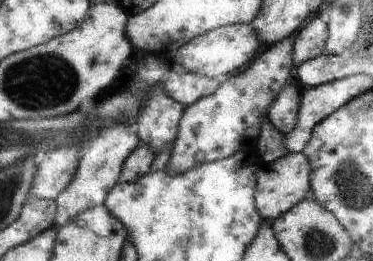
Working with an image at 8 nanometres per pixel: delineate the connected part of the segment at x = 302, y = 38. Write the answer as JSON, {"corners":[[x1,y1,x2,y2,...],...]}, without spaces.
{"corners":[[325,16,312,17,296,35,295,65,300,68,306,62,328,53,329,37,329,23]]}

